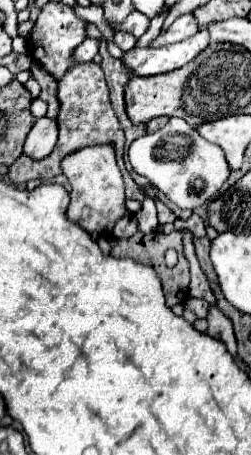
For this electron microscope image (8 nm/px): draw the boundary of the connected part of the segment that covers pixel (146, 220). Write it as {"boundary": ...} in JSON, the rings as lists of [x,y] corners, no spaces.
{"boundary":[[[146,198],[142,202],[142,210],[136,214],[138,220],[138,230],[144,234],[156,232],[158,230],[158,218],[156,218],[156,206],[152,202],[152,198]]]}

